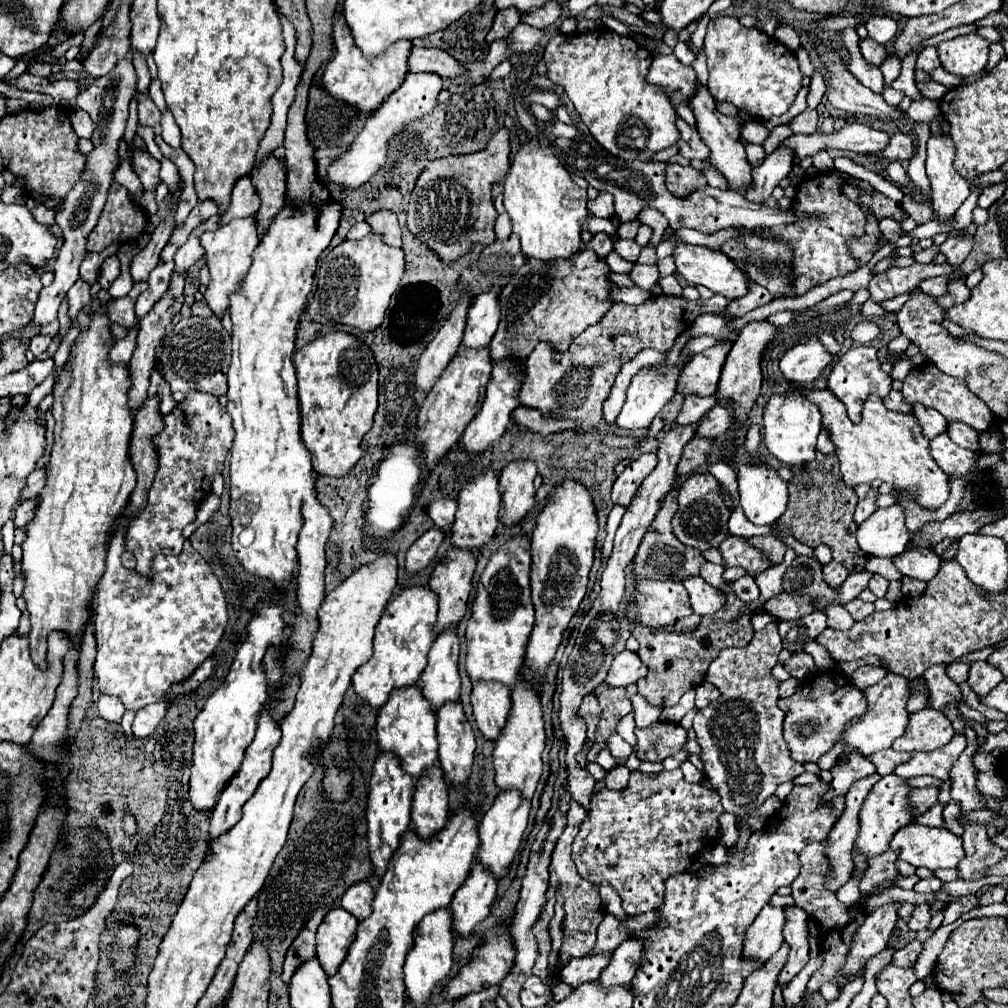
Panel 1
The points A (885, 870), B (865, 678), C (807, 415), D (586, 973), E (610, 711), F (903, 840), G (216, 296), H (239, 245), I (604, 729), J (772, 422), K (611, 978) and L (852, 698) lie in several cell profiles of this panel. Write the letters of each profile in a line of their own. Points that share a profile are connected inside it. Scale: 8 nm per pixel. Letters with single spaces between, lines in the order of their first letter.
A
B
C J
D
E I
F
G H
K
L

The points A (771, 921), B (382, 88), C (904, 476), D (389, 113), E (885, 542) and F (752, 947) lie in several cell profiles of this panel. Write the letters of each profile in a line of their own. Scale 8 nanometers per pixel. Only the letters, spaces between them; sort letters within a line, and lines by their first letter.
A F
B
C
D
E

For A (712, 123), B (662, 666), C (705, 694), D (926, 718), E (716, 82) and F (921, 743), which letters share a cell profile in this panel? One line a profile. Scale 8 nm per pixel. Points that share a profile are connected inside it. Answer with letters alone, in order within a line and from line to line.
A
B
C
D F
E

